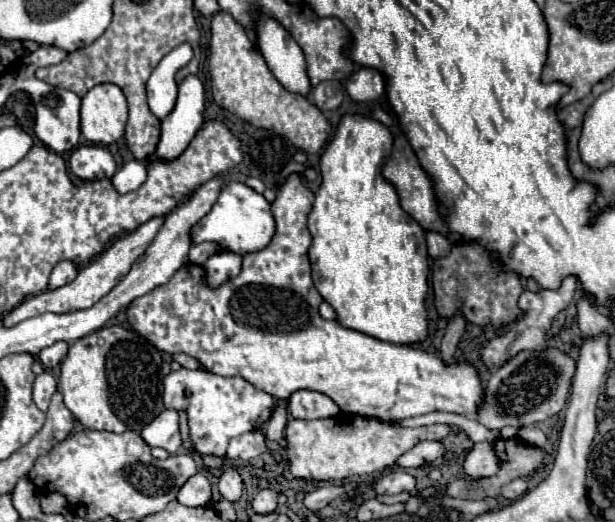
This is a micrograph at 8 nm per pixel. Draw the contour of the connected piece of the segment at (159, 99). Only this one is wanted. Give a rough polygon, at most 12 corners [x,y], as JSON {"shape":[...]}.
{"shape":[[183,43],[169,51],[147,81],[147,105],[163,119],[177,99],[175,73],[191,59]]}

